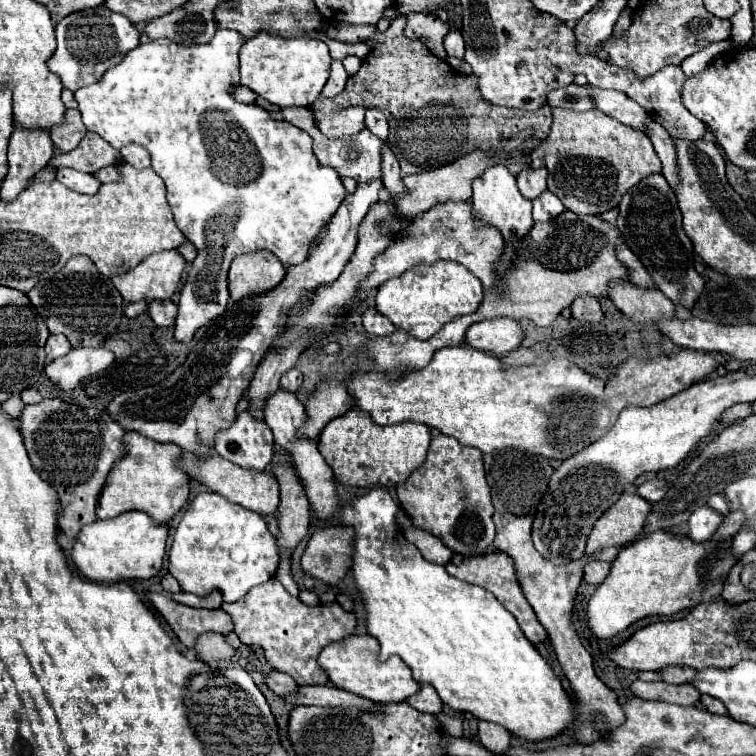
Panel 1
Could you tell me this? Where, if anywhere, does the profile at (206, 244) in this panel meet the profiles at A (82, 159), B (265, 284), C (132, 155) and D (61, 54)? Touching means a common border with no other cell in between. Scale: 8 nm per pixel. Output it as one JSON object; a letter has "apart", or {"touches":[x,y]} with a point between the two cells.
{"A":{"touches":[104,139]},"B":{"touches":[246,253]},"C":{"touches":[141,145]},"D":{"touches":[110,67]}}

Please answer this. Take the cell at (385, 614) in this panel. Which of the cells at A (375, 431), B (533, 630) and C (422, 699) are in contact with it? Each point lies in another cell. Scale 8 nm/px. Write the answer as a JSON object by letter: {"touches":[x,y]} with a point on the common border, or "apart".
{"A":{"touches":[380,486]},"B":{"touches":[495,599]},"C":{"touches":[435,691]}}

